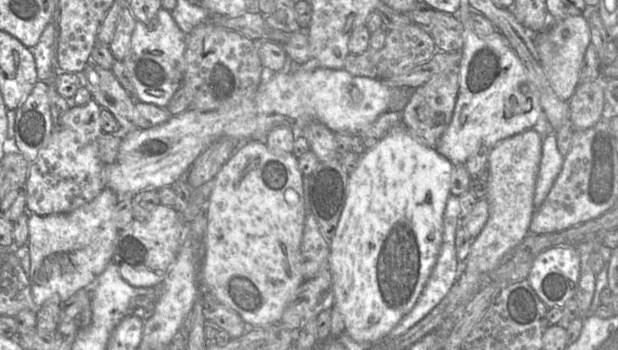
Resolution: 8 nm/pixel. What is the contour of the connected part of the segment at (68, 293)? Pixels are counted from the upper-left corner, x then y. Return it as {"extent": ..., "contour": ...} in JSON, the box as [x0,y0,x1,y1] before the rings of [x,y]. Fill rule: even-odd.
{"extent":[28,188,120,306],"contour":[[[104,188],[102,192],[92,201],[78,207],[77,209],[62,214],[52,214],[47,216],[38,216],[34,213],[30,213],[28,217],[28,228],[29,228],[29,238],[28,238],[28,246],[30,249],[30,259],[31,259],[31,267],[30,274],[28,276],[30,280],[31,293],[34,302],[38,306],[42,306],[51,296],[54,294],[59,295],[62,302],[70,299],[76,292],[86,288],[88,285],[93,283],[106,269],[107,265],[113,261],[113,255],[116,247],[117,237],[119,230],[117,229],[115,223],[115,210],[116,205],[119,201],[120,197],[111,189]]]}

